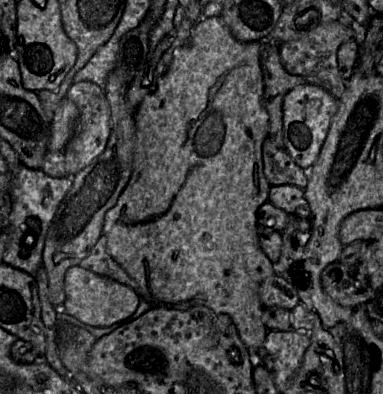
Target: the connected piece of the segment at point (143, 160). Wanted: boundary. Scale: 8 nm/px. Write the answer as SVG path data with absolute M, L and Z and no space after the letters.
M221 16L214 17L202 17L198 20L192 27L192 31L188 41L178 47L174 53L171 63L165 72L165 74L157 81L156 89L152 93L148 94L142 102L139 104L138 108L135 111L135 123L136 123L136 135L135 135L135 147L133 154L133 171L130 176L130 179L121 192L117 203L110 208L106 214L103 225L103 233L107 237L107 251L111 255L111 257L127 272L127 274L137 282L137 294L151 303L153 307L164 307L169 309L176 310L186 310L193 306L203 305L211 308L216 313L224 313L227 314L233 321L239 337L244 345L254 354L256 355L257 351L262 346L266 335L268 333L268 329L262 322L262 313L264 310L264 306L259 297L259 288L261 283L268 277L275 275L274 265L268 256L262 250L259 238L257 234L257 220L256 220L256 212L258 208L268 201L270 183L266 179L263 169L263 157L262 157L262 145L263 141L269 134L269 115L263 105L263 91L264 91L264 79L263 73L260 65L260 48L261 41L252 41L252 42L240 42L236 40L227 25L224 23Z

